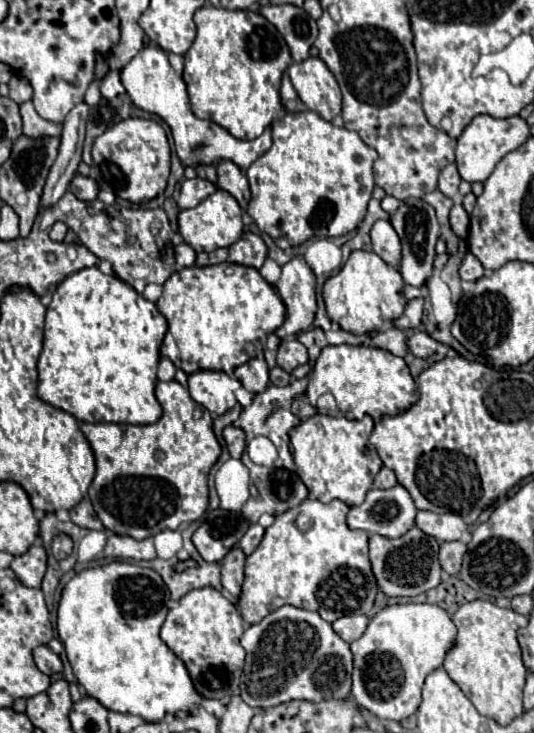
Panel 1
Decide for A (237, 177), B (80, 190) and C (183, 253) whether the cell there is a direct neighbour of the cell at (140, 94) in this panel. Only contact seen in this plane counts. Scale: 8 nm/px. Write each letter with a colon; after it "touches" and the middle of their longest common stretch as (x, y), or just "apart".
A: touches (233, 164)
B: apart
C: apart

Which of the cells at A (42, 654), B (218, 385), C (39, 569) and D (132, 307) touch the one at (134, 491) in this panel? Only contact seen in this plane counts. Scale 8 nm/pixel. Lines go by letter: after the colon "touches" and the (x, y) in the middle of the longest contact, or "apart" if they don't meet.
A: apart
B: touches (199, 403)
C: apart
D: touches (132, 424)

